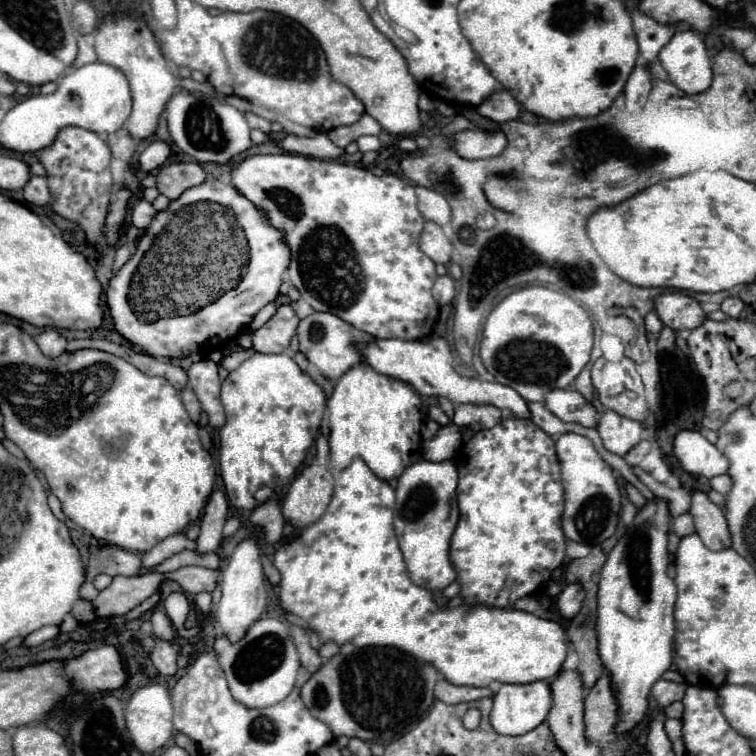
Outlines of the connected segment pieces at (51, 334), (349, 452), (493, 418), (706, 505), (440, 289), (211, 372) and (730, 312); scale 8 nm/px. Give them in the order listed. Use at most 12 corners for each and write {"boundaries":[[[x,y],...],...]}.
{"boundaries":[[[55,329],[35,337],[41,353],[59,357],[67,339]],[[353,365],[327,401],[331,467],[421,457],[419,395]],[[457,405],[453,423],[473,431],[495,427],[501,409]],[[695,491],[689,513],[711,551],[731,547],[723,511]],[[449,275],[437,277],[433,297],[439,305],[451,303],[455,283]],[[213,361],[193,363],[187,371],[209,425],[225,425],[219,401],[221,381]],[[727,297],[721,311],[727,317],[739,317],[743,301],[739,297]]]}

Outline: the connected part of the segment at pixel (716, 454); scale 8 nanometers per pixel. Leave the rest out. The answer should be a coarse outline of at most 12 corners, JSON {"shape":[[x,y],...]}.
{"shape":[[681,431],[673,451],[681,467],[711,479],[729,459],[697,431]]}

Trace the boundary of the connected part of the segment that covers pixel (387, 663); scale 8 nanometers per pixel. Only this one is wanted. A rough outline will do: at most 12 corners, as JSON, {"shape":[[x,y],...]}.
{"shape":[[331,657],[301,687],[335,737],[393,741],[433,705],[429,663]]}

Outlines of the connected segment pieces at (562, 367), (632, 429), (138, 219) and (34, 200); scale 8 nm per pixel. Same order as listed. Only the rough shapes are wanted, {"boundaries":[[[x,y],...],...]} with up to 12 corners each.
{"boundaries":[[[529,285],[489,313],[479,355],[525,401],[567,389],[593,325]],[[605,411],[597,431],[623,457],[641,441],[641,423]],[[141,199],[131,211],[131,223],[145,231],[157,211]],[[33,175],[23,187],[29,205],[51,201],[45,177]]]}

